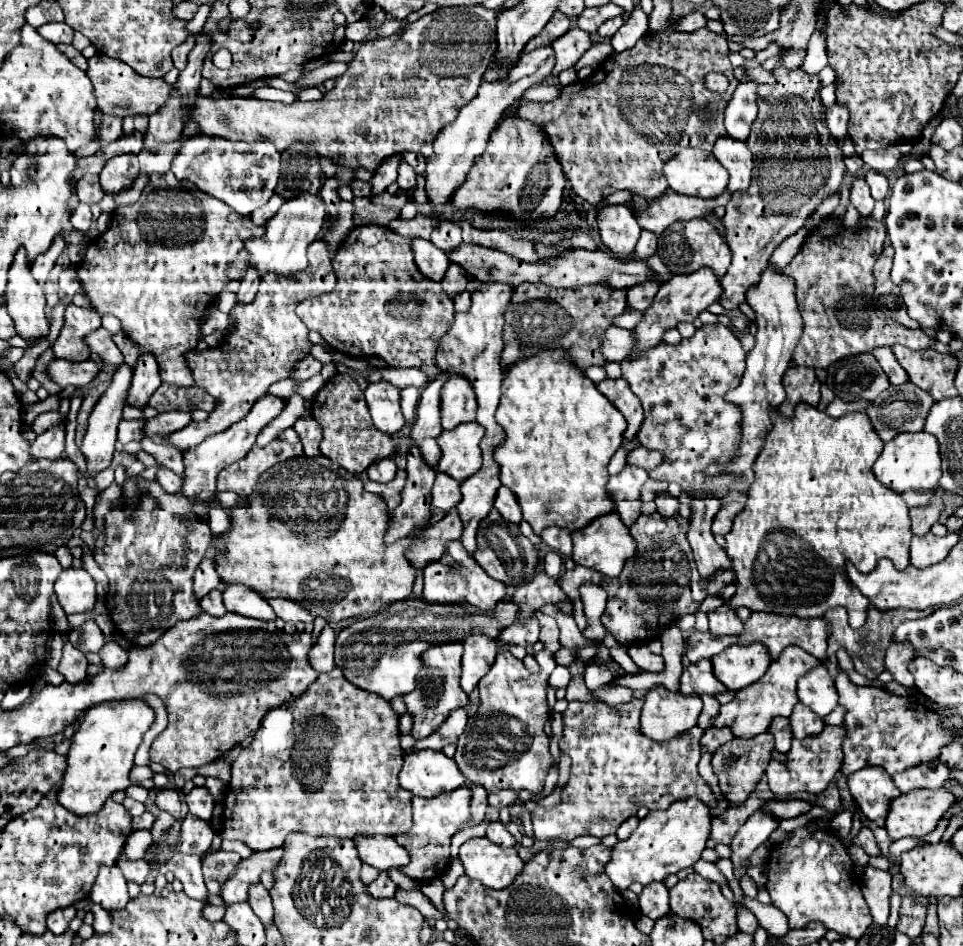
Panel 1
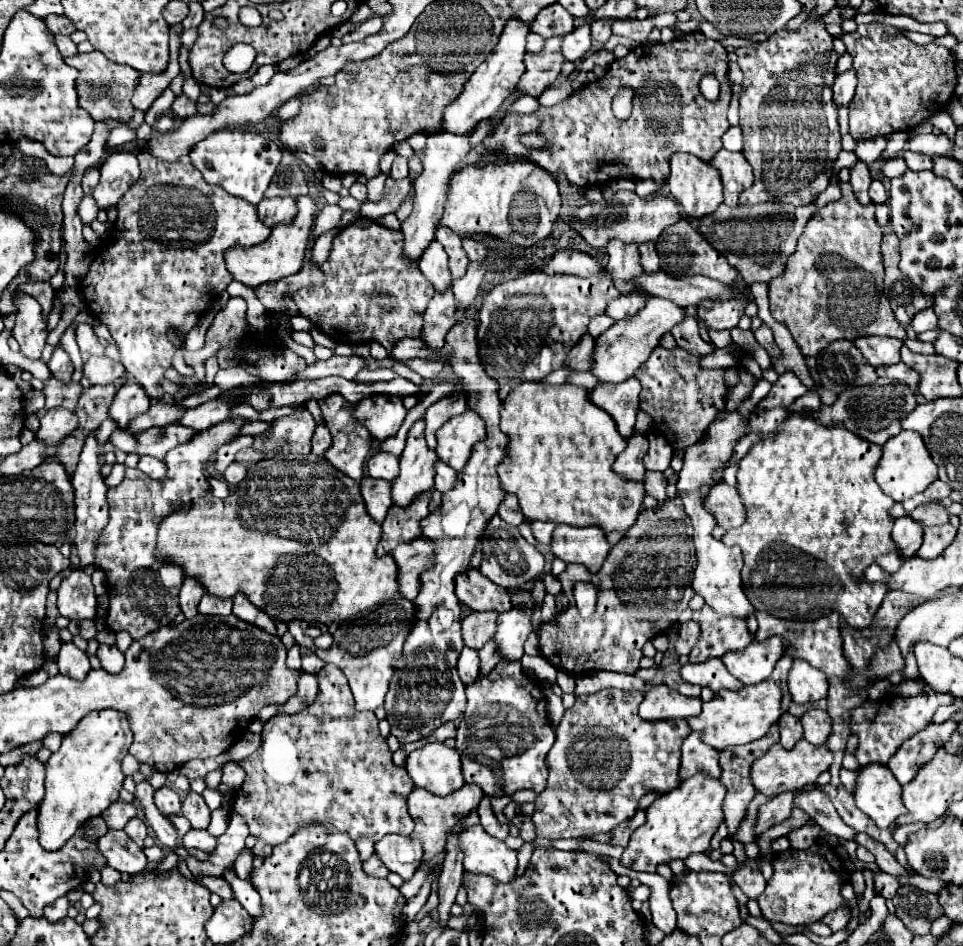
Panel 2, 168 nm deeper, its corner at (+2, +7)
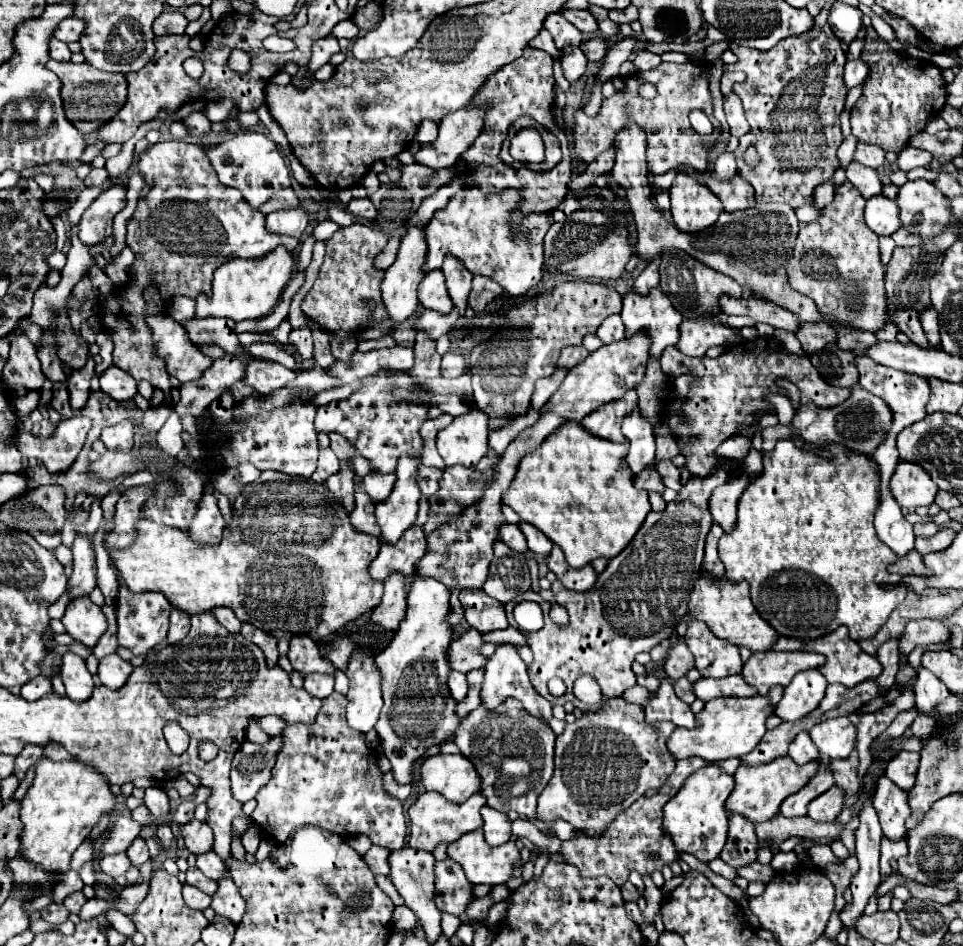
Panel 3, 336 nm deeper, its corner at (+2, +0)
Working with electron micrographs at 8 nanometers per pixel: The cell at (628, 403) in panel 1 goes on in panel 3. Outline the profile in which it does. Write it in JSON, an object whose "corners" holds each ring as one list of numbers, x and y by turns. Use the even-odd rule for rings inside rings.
{"corners":[[617,402,603,404,601,408,593,410,581,420,581,426,591,432,597,438,611,440,611,442,627,442,625,436,621,436,621,422,625,416,617,412]]}

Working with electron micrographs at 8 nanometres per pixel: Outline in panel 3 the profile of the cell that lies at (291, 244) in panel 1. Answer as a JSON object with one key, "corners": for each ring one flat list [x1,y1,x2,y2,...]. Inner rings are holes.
{"corners":[[283,246,257,260,233,258,221,264,215,270,215,276,211,282,211,296,207,294,197,296,195,318,221,316,221,318,231,318,233,322,241,322,241,320,257,320,261,316,271,314,273,306,279,302,283,294,283,288,291,280,293,266,295,266,295,256,287,252,287,248]]}

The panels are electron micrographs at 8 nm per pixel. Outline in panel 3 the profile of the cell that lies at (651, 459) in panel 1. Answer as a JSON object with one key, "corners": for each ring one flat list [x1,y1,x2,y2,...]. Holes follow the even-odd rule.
{"corners":[[663,460,663,462,659,462,659,464,657,464,657,470,659,470,659,474,661,474,661,478,663,478,663,484,665,484,667,488,673,488,675,492,681,490,679,468,675,468,671,460]]}

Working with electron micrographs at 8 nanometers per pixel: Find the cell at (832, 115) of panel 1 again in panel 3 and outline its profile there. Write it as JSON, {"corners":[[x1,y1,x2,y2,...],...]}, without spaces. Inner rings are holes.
{"corners":[[851,60,845,64,845,82,849,84,847,88,855,88,857,84,861,84,869,74,869,68,863,60]]}

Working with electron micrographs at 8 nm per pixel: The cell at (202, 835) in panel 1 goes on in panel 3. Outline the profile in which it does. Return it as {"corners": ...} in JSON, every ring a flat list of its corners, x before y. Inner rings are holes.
{"corners":[[211,850,211,852,205,852,205,854,199,854,197,856,197,868,211,880,219,882,227,876,227,868,223,864,223,860]]}

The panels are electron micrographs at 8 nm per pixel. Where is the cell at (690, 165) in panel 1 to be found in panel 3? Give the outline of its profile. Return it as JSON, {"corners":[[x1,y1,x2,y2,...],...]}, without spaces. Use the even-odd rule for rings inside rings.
{"corners":[[679,174,669,190,673,222,681,232,701,232,713,226,723,212,723,204,707,186]]}

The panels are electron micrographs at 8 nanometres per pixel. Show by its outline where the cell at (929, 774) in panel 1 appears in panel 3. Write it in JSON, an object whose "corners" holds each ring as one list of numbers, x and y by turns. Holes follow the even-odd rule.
{"corners":[[899,752,899,756,895,756,887,770,885,776,889,780,893,780,899,788,909,790,915,784,915,776,917,776,917,768,919,768,919,754,917,752]]}

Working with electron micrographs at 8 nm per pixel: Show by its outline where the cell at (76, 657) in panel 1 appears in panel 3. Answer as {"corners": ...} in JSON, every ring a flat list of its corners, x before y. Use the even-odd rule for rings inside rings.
{"corners":[[63,654,61,680,67,688,67,696,73,702,85,702,93,694,93,676,89,674,85,660,77,654]]}

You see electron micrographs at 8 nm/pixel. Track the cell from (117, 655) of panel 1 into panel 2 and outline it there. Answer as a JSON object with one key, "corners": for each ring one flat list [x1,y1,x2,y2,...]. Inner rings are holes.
{"corners":[[99,645,97,657,101,659,101,667,107,669,109,673,119,673,123,669,125,657,115,645]]}

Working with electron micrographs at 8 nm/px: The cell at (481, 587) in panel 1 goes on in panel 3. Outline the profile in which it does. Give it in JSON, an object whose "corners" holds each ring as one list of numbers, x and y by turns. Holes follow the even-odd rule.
{"corners":[[467,590,459,594,459,602,465,612,465,620,477,632,493,632,509,626,505,608,499,600,485,596,483,590]]}

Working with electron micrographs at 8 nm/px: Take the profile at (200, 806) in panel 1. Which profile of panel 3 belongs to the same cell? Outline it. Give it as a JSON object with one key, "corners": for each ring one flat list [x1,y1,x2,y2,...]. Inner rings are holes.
{"corners":[[199,820,187,822,181,830,181,836,183,836,187,850,195,856,201,852,213,850,213,832,209,830,209,826,205,822,199,822]]}

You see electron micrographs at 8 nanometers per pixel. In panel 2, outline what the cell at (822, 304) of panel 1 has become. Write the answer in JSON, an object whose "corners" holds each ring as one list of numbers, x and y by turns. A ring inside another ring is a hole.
{"corners":[[839,183,839,185,841,185,841,191,843,191,843,197,841,197,839,201,827,203,825,207,821,207,821,209,815,211,815,215,809,219,809,223,805,225,803,235,801,235,799,241,797,241,795,253,787,257,785,273,783,273,781,277,775,277,775,279,769,283,771,313,773,313,773,317,775,317,777,321,781,321,781,323,787,325,787,329,791,331,795,343,799,345,799,349,801,349,801,353,803,353,805,357,807,357,807,355,809,355,809,357,817,357,817,353,821,353,821,349,825,349,825,345,829,345,829,343,833,343,833,341,839,341,839,339,845,339,845,333,849,333,851,339,865,337,865,335,887,335,887,337,897,337,897,339,901,339,901,341,907,339,905,329,901,329,901,327,897,325,897,321,895,321,895,315,893,315,893,311,891,311,891,307,889,307,889,301,881,301,879,297,869,297,869,293,875,291,875,289,871,289,871,285,883,285,883,259,881,259,881,251,879,251,881,237,883,237,883,229,881,229,881,225,879,225,877,219,875,219,875,205,873,205,873,203,867,205,867,207,859,205,857,199,855,199,855,195,853,195,853,191,851,191,851,185,849,185,849,183]]}

